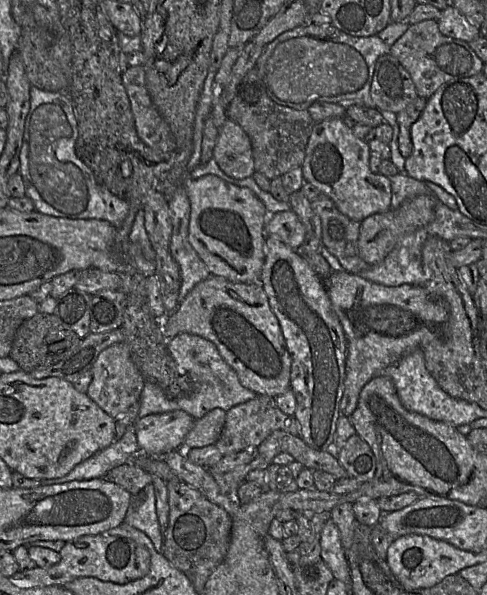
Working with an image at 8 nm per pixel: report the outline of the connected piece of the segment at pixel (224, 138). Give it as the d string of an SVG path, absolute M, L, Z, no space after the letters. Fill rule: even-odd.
M230 119L219 128L213 159L231 178L241 180L255 173L251 141L243 129Z

